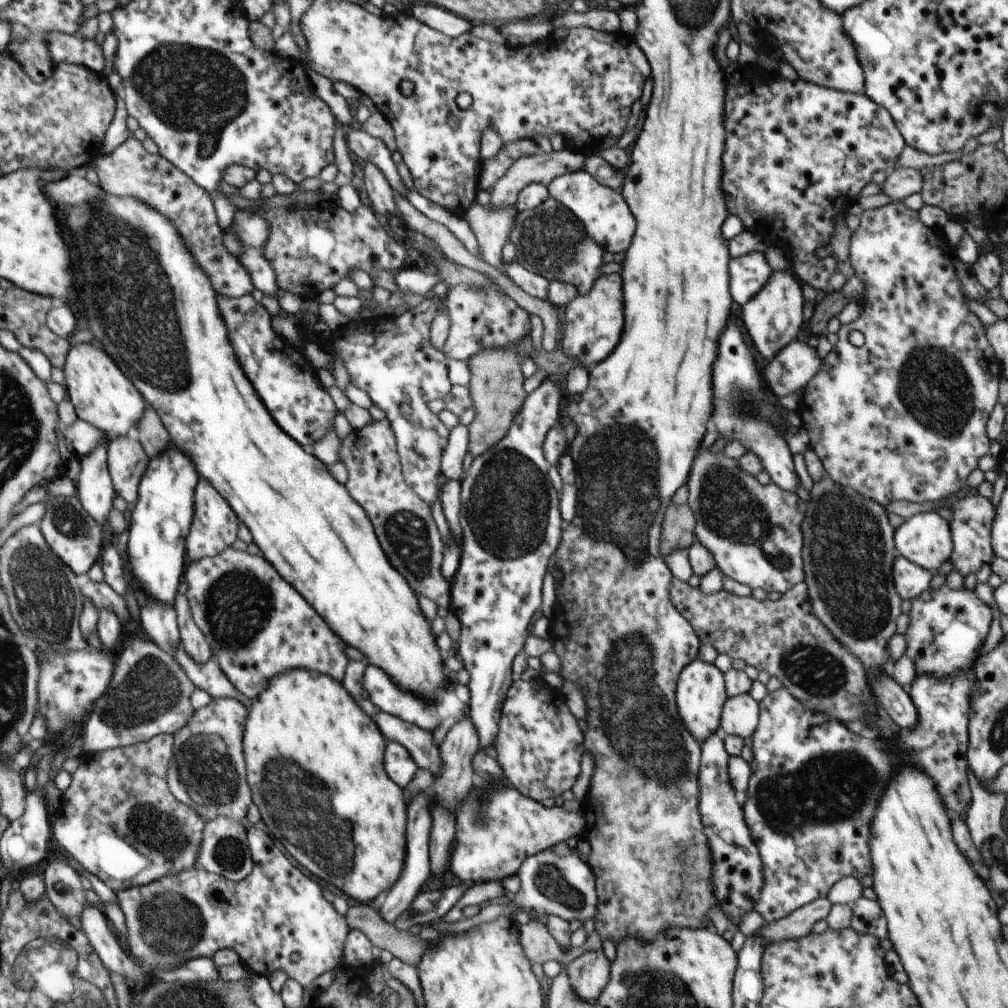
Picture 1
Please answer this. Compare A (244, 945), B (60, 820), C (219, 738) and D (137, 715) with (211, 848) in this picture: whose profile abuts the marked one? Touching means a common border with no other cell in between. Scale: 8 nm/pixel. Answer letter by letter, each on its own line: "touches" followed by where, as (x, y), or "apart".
A: touches (225, 876)
B: touches (200, 845)
C: touches (227, 817)
D: apart

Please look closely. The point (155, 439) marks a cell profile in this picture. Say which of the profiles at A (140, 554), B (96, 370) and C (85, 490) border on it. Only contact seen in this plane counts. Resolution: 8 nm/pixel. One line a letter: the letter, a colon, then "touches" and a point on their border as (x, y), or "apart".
A: touches (161, 451)
B: touches (142, 416)
C: apart

